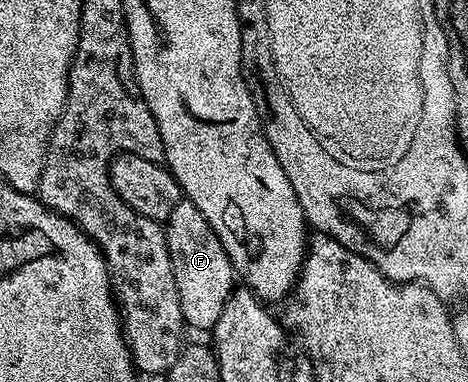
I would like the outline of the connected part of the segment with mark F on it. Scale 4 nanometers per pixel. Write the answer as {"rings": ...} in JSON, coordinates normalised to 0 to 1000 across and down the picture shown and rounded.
{"rings":[[[387,518],[385,531],[372,537],[372,558],[363,558],[348,597],[395,848],[408,864],[412,856],[419,866],[451,869],[466,830],[474,830],[474,809],[500,759],[491,673],[457,599],[444,586],[444,571],[404,521]]]}

